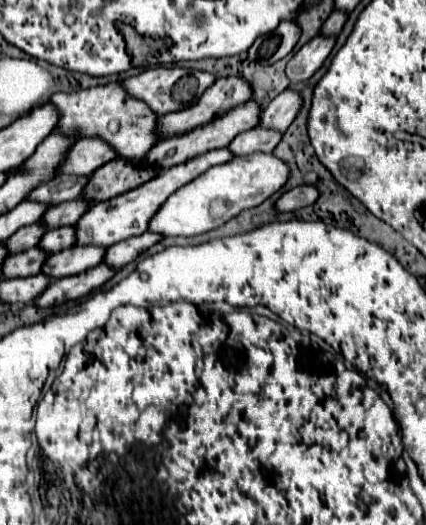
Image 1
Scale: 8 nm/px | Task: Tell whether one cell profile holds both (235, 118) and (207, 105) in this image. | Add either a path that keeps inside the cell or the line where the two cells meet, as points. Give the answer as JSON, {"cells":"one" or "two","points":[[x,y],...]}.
{"cells":"two","points":[[162,138],[175,137],[176,135],[187,133],[189,130],[196,129],[196,127],[206,125],[213,118],[252,100]]}

